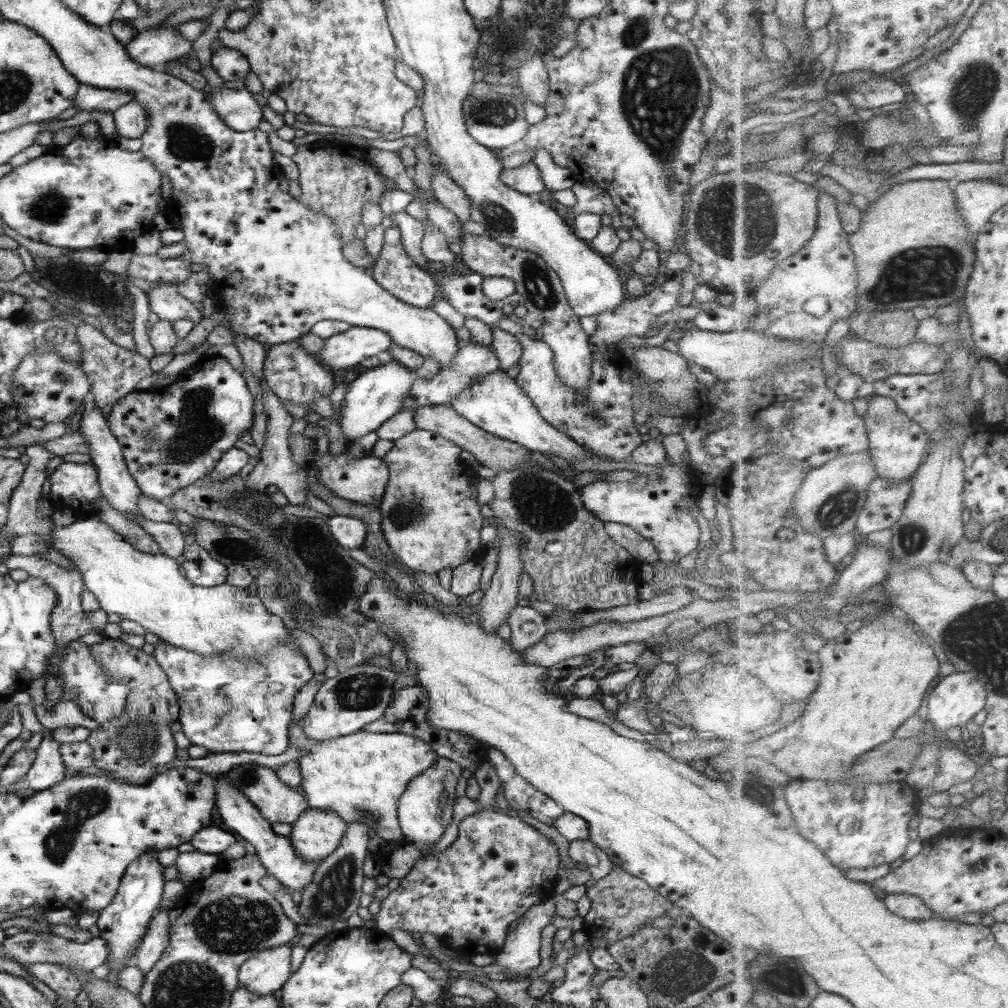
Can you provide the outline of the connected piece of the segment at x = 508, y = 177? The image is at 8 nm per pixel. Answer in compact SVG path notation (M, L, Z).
M532 163L517 168L502 169L499 179L506 186L528 196L538 197L546 191L544 181L536 165Z

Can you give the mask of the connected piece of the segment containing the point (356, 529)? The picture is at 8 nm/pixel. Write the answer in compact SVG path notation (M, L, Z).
M335 515L330 517L327 525L334 540L348 551L362 548L366 540L367 530L359 518Z

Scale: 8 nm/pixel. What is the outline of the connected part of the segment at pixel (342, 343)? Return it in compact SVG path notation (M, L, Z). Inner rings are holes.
M350 325L347 331L325 339L324 346L320 353L318 353L318 356L320 356L320 362L323 362L323 365L326 365L336 373L342 374L349 366L361 364L369 357L386 355L392 345L392 337L384 331L377 328Z

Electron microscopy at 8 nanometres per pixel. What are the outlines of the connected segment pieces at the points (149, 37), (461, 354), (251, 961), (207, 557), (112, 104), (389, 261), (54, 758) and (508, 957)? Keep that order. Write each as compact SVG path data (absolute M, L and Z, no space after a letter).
M176 28L140 31L125 44L128 56L146 68L157 68L181 58L192 50L192 43L183 39Z
M469 341L466 346L462 346L458 351L458 355L454 357L454 361L449 366L442 366L433 375L433 378L420 378L414 381L411 391L405 396L403 400L403 408L417 409L418 407L430 405L446 405L460 392L463 391L470 383L473 383L481 376L488 373L498 371L500 360L492 345L481 345L480 343L473 343Z
M280 945L257 952L240 966L239 981L256 994L272 995L292 974L291 950L291 946Z
M195 543L186 544L175 560L180 573L195 586L212 587L226 583L228 568Z
M80 84L74 96L74 108L81 111L114 113L119 107L132 101L132 94L126 90L106 90L90 84Z
M389 224L384 233L382 250L372 268L372 275L384 290L410 306L428 308L435 301L436 292L438 292L436 281L428 271L420 268L407 255L401 243L400 231L396 227L392 228Z
M48 734L44 736L35 750L31 769L24 779L28 781L28 786L37 792L52 788L67 774L59 744L60 742L50 738Z
M551 893L548 895L548 898L542 899L540 902L533 904L521 916L517 928L507 934L505 943L501 946L501 949L495 954L492 954L492 956L496 958L496 961L494 961L492 964L502 966L503 973L501 973L500 978L505 978L503 976L503 974L505 974L505 970L506 972L509 972L509 974L506 975L506 978L517 978L517 975L515 974L518 974L518 972L522 972L522 970L530 970L530 968L536 968L540 964L540 942L542 942L542 930L544 930L546 926L550 926L550 924L552 924L552 916L555 914L555 912L557 912L556 901Z

